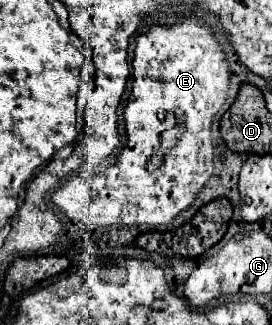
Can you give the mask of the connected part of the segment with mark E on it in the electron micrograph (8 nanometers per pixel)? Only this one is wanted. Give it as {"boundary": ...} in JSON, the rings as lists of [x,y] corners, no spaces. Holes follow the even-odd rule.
{"boundary":[[[187,18],[187,20],[183,20],[183,22],[179,22],[179,24],[175,24],[175,26],[171,26],[171,28],[165,28],[165,26],[153,26],[151,30],[147,30],[147,32],[143,32],[143,34],[139,34],[137,36],[137,48],[135,48],[135,52],[137,52],[137,56],[133,58],[133,82],[131,88],[131,96],[129,96],[129,102],[127,102],[127,106],[125,106],[125,130],[127,130],[127,144],[124,144],[122,148],[119,144],[119,148],[115,150],[115,154],[111,154],[109,158],[107,158],[106,162],[103,165],[103,162],[97,166],[89,166],[89,164],[84,163],[80,169],[71,174],[69,177],[64,178],[60,181],[59,185],[49,192],[50,200],[56,206],[61,208],[61,212],[64,213],[71,222],[74,224],[80,223],[85,224],[85,226],[89,226],[89,228],[99,228],[99,226],[110,226],[110,225],[148,225],[151,227],[158,226],[169,226],[173,222],[173,218],[181,212],[181,210],[185,210],[193,200],[195,200],[195,194],[205,186],[205,182],[211,178],[211,174],[213,174],[213,144],[211,144],[211,124],[215,113],[218,113],[221,109],[222,105],[226,100],[226,94],[229,89],[229,65],[225,64],[225,56],[223,56],[223,52],[221,52],[221,48],[219,48],[219,44],[213,40],[213,36],[211,36],[211,32],[205,28],[205,26],[201,26],[199,22],[197,22],[197,18]],[[159,110],[165,110],[165,118],[163,120],[159,120],[159,116],[157,116],[157,112]],[[175,122],[183,122],[181,124],[181,136],[177,138],[177,144],[163,156],[163,162],[157,166],[157,168],[153,168],[153,170],[149,170],[147,168],[147,164],[151,164],[151,160],[153,160],[153,156],[161,150],[161,142],[163,142],[163,132],[167,132],[167,130],[171,130],[173,126],[175,126]]]}

